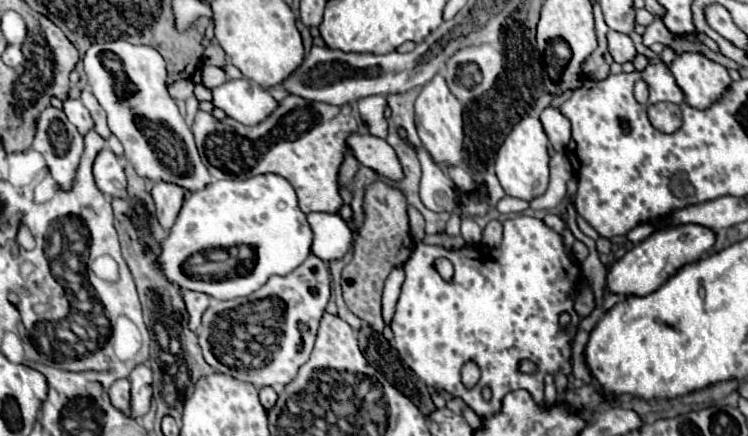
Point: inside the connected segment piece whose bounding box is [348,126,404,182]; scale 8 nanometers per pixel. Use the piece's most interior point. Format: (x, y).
(372, 152)

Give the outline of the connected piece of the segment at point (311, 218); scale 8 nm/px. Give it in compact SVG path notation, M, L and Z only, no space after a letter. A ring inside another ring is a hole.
M312 212L308 214L308 224L314 232L312 252L324 260L340 260L352 246L352 230L338 214Z

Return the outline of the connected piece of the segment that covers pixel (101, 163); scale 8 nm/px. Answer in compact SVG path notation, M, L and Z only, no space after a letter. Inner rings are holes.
M102 150L94 162L94 180L102 194L126 200L126 174L122 162L110 152Z

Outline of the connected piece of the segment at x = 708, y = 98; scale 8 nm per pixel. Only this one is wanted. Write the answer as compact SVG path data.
M682 54L672 62L672 76L684 92L692 108L706 110L728 92L732 78L720 64L706 60L700 54Z

